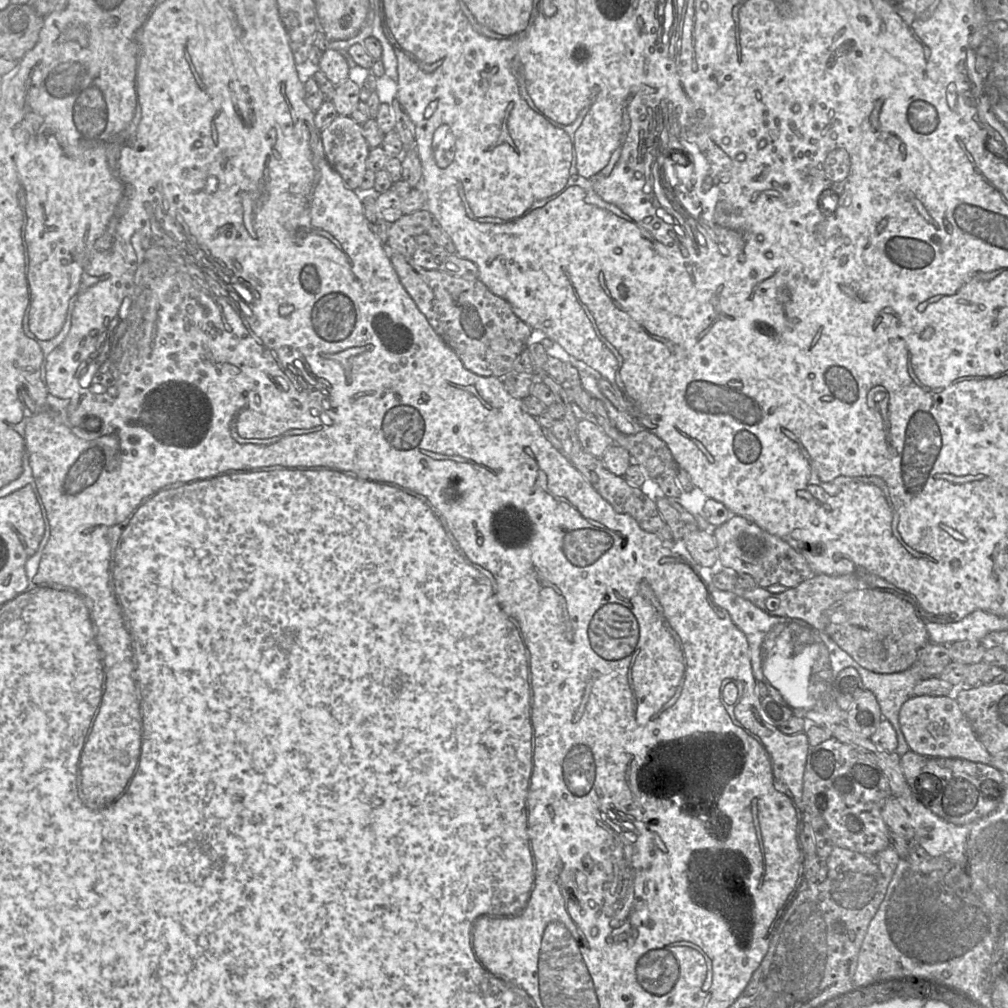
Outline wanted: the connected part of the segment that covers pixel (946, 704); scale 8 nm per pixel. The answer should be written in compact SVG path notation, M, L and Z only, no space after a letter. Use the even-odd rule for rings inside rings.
M911 696L900 709L899 724L909 749L916 754L982 764L991 762L991 755L977 738L957 701L949 696Z

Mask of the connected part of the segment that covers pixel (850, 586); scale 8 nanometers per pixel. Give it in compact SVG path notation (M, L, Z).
M813 574L811 578L794 588L788 588L783 593L771 593L767 589L758 586L754 589L744 589L736 586L733 592L749 600L769 615L801 619L824 632L824 611L846 594L864 586L870 585L855 575Z

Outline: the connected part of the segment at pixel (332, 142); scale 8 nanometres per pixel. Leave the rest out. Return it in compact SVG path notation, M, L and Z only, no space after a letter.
M338 114L328 127L319 132L330 165L341 176L347 188L359 191L362 178L367 169L366 160L370 151L370 147L362 133L362 126L350 116Z

